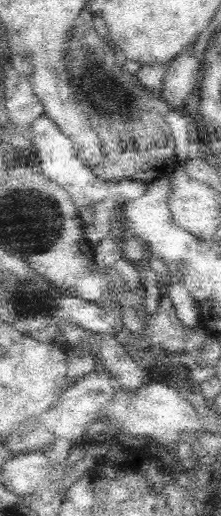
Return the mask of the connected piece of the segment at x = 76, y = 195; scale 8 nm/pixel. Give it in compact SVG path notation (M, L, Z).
M41 115L34 121L32 130L28 133L31 145L39 154L38 160L42 173L61 185L72 197L72 201L77 207L90 208L96 202L102 201L110 196L118 196L120 200L131 200L141 196L146 189L147 183L144 181L134 181L133 179L121 179L116 182L100 179L92 169L77 158L74 142L47 116Z

